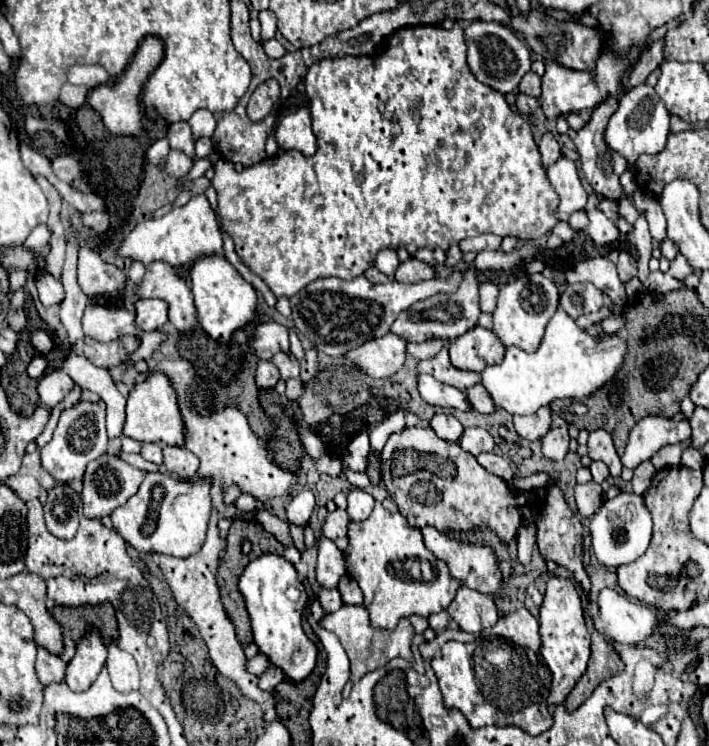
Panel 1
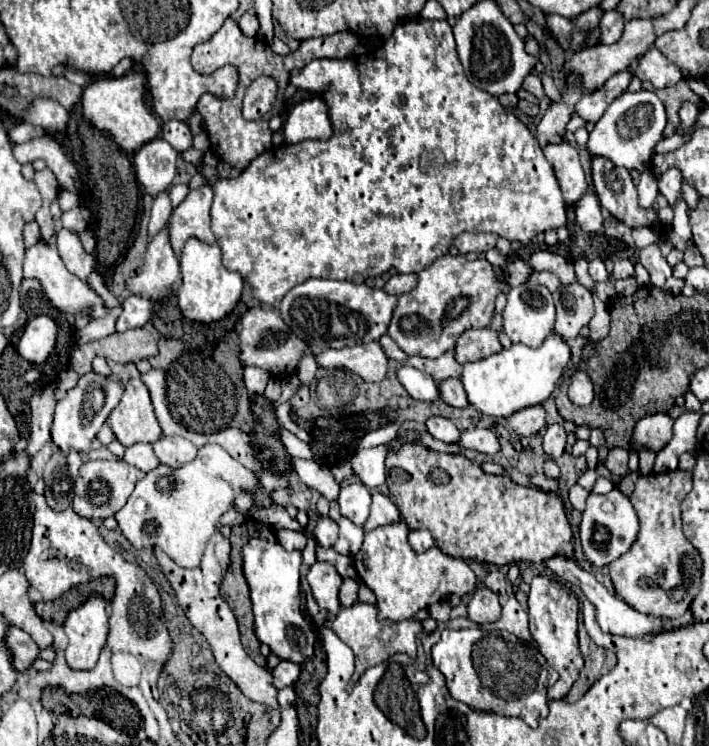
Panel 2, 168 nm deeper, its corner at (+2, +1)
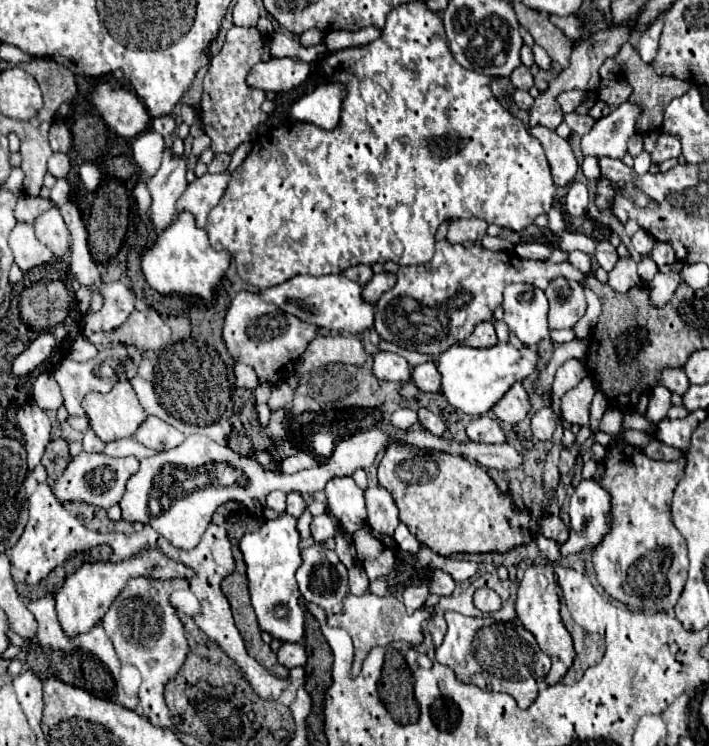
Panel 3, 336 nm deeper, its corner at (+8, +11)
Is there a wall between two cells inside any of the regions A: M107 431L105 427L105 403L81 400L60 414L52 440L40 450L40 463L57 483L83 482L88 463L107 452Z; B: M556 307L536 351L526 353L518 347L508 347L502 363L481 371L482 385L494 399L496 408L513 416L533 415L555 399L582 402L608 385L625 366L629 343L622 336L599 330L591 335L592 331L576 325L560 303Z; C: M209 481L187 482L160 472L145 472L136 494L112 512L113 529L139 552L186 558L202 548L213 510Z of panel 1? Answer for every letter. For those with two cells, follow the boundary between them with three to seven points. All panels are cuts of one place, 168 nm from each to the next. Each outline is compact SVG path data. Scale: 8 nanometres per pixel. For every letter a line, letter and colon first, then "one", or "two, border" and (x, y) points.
A: one
B: one
C: one

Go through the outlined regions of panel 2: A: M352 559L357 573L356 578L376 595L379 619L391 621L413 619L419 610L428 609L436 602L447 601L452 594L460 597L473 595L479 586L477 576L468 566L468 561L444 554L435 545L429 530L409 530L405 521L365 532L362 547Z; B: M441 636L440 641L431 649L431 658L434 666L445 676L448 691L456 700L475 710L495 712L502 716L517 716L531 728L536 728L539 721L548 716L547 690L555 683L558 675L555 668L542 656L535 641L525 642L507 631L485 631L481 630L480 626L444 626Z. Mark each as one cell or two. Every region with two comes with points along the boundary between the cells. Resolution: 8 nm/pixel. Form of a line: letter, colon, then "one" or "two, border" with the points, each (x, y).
A: two, border (409, 530), (406, 536), (407, 542), (415, 551), (423, 552), (434, 544)
B: one

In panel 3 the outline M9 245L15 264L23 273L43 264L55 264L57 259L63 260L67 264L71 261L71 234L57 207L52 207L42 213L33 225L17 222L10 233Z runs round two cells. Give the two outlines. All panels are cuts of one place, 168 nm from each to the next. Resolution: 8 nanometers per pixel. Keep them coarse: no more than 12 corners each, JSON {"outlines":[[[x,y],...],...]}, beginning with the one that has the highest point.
{"outlines":[[[57,207],[38,216],[36,237],[71,261],[71,234]],[[17,222],[9,245],[25,273],[57,257],[36,237],[33,225]]]}

